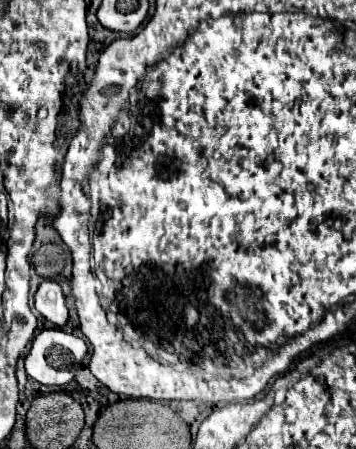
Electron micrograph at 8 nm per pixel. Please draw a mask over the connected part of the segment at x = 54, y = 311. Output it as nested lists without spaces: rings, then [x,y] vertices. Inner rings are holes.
[[[48,279],[42,281],[34,299],[36,299],[36,309],[54,325],[62,327],[68,321],[66,297],[56,281],[48,281]]]

